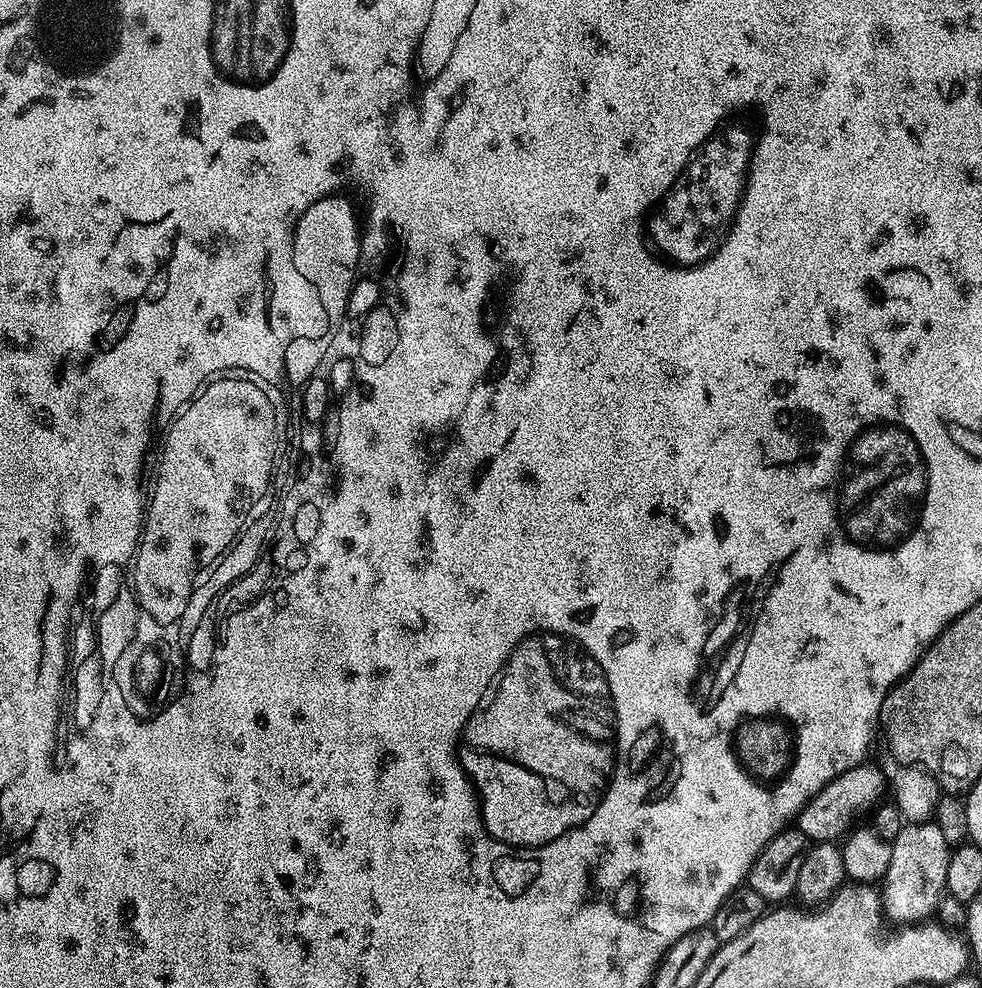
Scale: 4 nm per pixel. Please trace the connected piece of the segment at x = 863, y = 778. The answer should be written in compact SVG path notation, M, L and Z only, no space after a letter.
M865 762L845 774L840 774L831 780L806 804L796 817L796 826L805 837L813 843L833 843L845 837L860 816L867 814L879 805L883 792L887 791L887 775L873 762Z

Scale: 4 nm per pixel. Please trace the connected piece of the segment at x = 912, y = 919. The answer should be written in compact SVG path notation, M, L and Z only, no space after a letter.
M934 822L905 823L901 832L891 842L890 870L886 870L882 881L882 912L896 923L896 926L912 926L924 922L935 913L940 900L946 895L946 866L950 845L942 838L942 830Z

